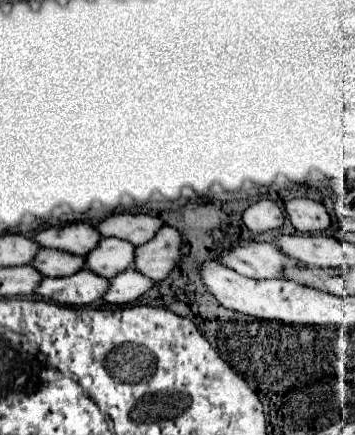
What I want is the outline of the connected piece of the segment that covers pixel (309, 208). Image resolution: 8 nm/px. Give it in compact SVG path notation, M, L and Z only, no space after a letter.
M291 199L285 205L289 221L301 233L319 233L331 227L331 217L319 201L311 199Z

